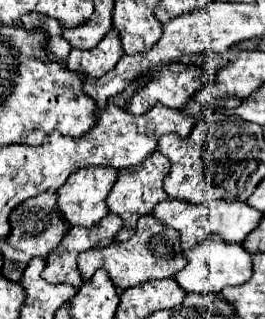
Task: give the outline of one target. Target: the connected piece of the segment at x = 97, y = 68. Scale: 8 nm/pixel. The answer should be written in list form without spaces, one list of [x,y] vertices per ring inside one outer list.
[[[112,29],[98,43],[98,47],[90,49],[90,51],[72,49],[68,55],[66,67],[74,69],[74,71],[82,71],[88,77],[100,77],[100,75],[112,71],[114,65],[122,59],[122,55],[124,55],[124,49],[120,43],[120,35],[116,29]]]

